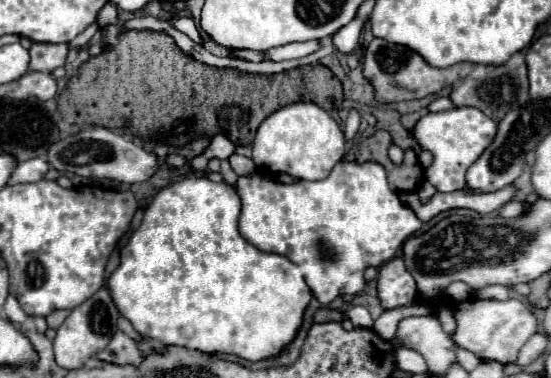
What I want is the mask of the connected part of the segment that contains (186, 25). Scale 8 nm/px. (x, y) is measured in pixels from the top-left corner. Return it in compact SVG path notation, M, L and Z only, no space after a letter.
M183 17L183 19L171 19L171 21L173 21L173 25L175 25L179 31L183 31L185 35L189 35L195 43L203 43L203 37L201 37L201 33L199 33L199 29L197 29L197 25L195 25L193 19Z

